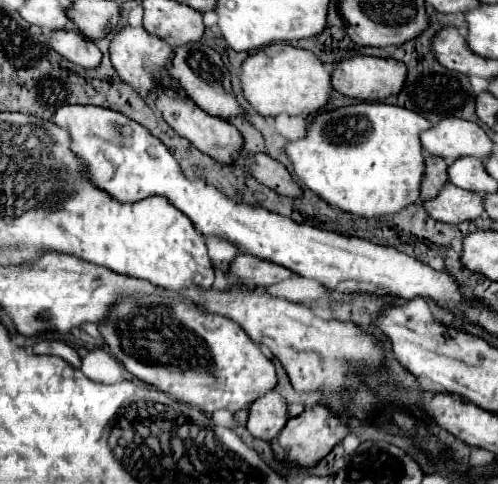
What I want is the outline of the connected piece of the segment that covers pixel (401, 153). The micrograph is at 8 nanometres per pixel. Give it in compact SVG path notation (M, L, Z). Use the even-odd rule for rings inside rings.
M358 103L332 111L318 111L306 135L290 141L284 151L302 185L342 211L376 217L412 205L420 195L422 145L420 131L432 123L410 109L386 103Z

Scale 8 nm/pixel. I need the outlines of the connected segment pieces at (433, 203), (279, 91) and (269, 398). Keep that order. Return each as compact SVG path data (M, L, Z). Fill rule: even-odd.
M446 183L434 199L418 201L426 213L444 223L472 221L482 215L482 195L474 191L458 189L454 183Z
M290 43L266 45L258 49L254 55L246 57L242 63L242 95L264 117L276 117L280 113L314 113L326 105L330 87L330 71L318 61L318 57Z
M270 391L250 405L246 427L256 439L272 441L282 431L282 413L288 413L286 401L276 391Z

